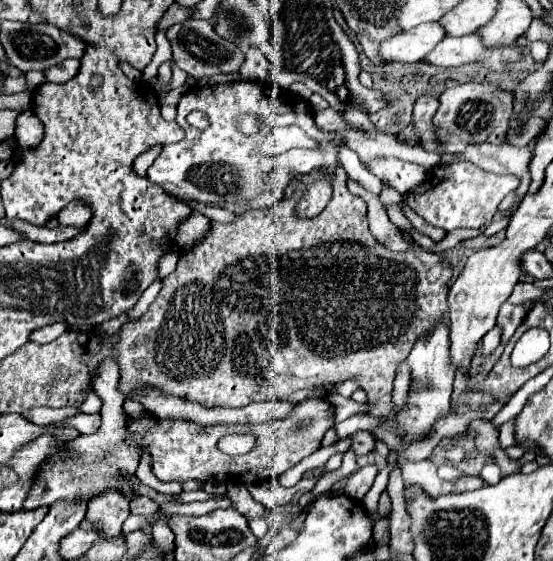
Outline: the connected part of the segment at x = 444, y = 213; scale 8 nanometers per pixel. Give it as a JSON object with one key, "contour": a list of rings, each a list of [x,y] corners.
{"contour":[[[466,161],[436,165],[432,173],[426,173],[426,181],[418,185],[414,191],[404,195],[404,201],[410,209],[414,209],[428,225],[442,227],[446,231],[454,231],[460,227],[482,229],[488,225],[496,213],[498,203],[518,187],[520,181],[508,175],[494,175],[468,165]]]}

